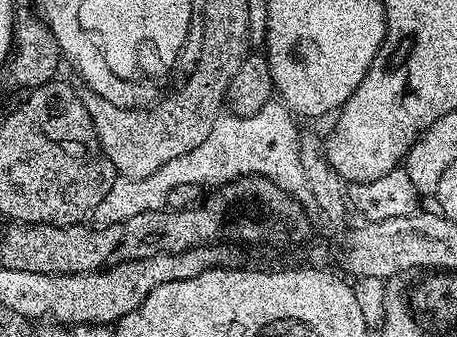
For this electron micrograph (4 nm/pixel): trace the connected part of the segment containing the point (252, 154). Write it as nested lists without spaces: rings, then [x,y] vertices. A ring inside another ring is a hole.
[[[272,98],[252,116],[220,114],[217,122],[213,122],[213,130],[209,130],[209,138],[205,138],[201,146],[193,146],[189,154],[165,162],[165,166],[153,170],[149,178],[116,175],[113,186],[109,186],[109,194],[105,194],[97,210],[91,212],[90,223],[95,226],[116,224],[125,222],[125,218],[134,218],[136,214],[161,212],[181,186],[218,186],[243,176],[269,178],[269,182],[281,186],[281,190],[290,192],[292,197],[302,197],[307,192],[307,179],[299,153],[301,131],[295,123],[297,120],[291,109],[278,98]]]

